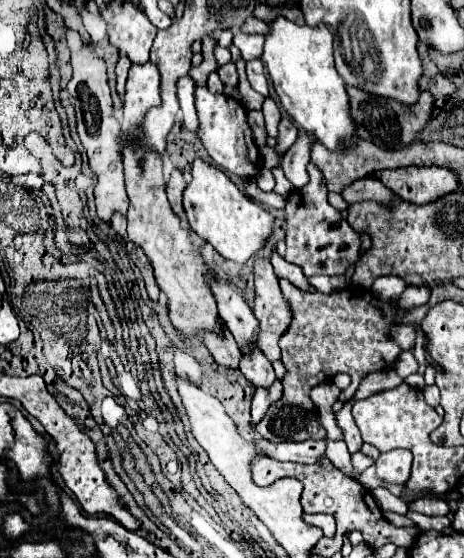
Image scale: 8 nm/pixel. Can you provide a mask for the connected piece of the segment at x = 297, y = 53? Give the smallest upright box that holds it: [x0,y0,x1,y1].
[260,16,356,152]

